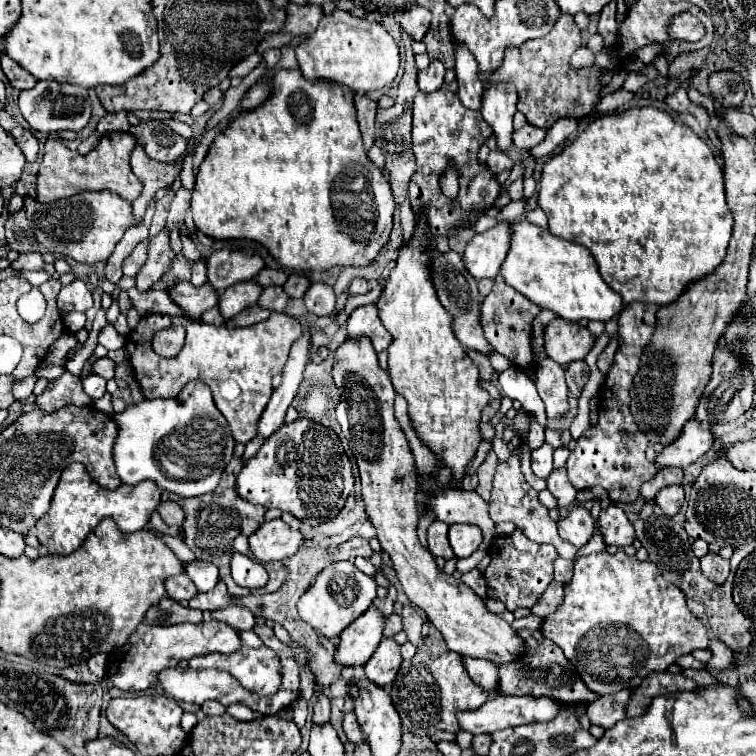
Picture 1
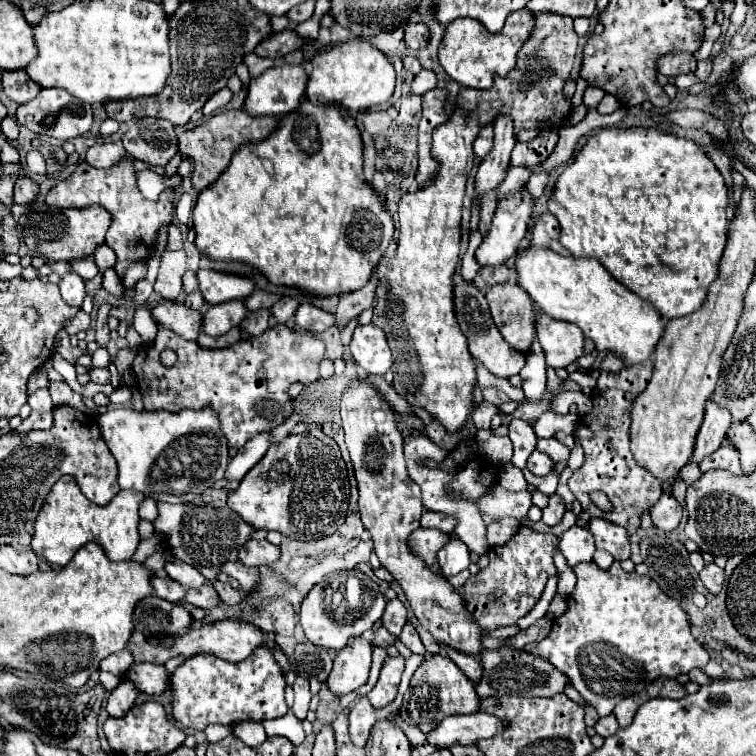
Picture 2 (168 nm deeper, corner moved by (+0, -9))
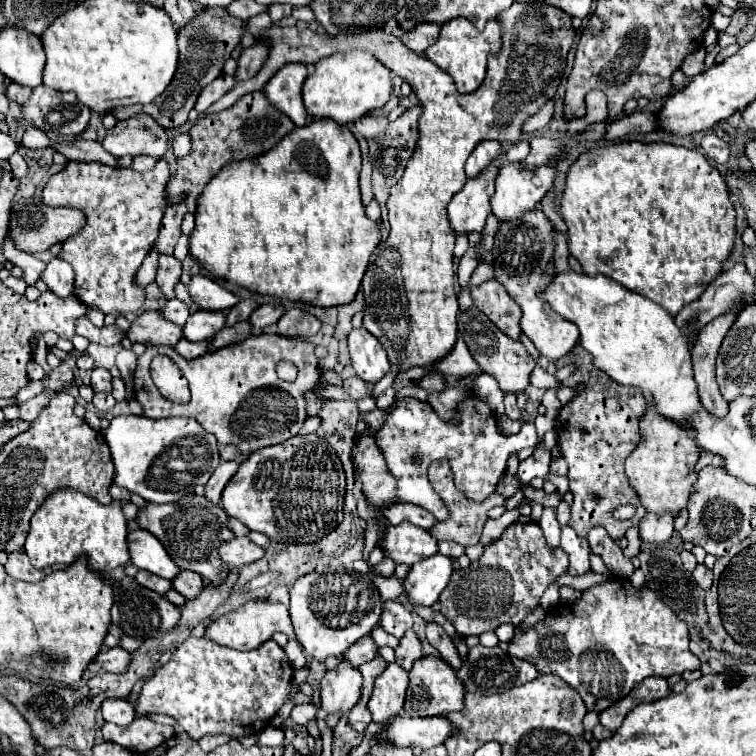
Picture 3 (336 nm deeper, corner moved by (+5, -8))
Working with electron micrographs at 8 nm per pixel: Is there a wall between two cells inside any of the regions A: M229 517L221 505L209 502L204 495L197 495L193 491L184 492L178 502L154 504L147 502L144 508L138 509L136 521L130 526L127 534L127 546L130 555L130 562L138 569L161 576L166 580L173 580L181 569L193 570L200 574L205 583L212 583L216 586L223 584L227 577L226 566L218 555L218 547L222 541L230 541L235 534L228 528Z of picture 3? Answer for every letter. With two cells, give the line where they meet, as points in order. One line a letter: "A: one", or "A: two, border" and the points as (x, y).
A: two, border (133, 525), (149, 531), (181, 568)

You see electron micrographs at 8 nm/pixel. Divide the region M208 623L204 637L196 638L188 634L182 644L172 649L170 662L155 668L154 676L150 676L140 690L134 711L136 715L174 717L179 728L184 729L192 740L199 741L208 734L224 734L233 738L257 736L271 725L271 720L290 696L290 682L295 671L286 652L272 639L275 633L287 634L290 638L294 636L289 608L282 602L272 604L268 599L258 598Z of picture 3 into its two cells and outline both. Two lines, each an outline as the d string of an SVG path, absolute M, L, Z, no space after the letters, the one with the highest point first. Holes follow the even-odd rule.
M250 600L244 605L240 605L237 610L232 610L227 614L222 614L217 620L208 622L205 631L205 637L218 645L228 646L229 649L247 651L258 648L262 643L272 639L273 634L283 633L287 636L294 636L294 628L289 614L289 608L286 608L282 602L268 602L267 600Z
M188 634L187 639L182 642L180 645L176 645L174 649L172 649L173 654L170 658L170 662L164 664L163 666L158 665L155 668L156 672L154 672L154 676L150 676L144 685L142 686L142 690L140 690L140 696L136 700L134 705L134 711L136 715L167 715L170 717L174 717L175 721L178 721L179 728L184 729L192 738L192 740L201 740L204 735L208 734L224 734L233 738L242 737L246 735L254 735L260 734L266 726L271 725L271 720L273 720L275 714L278 714L284 702L288 700L290 696L291 686L290 682L292 682L294 668L288 660L288 656L286 656L286 652L278 645L274 639L267 640L267 642L262 643L258 648L254 648L254 650L235 650L229 649L228 646L218 645L217 642L211 641L208 637L200 636L200 638L196 638L196 636L190 636Z

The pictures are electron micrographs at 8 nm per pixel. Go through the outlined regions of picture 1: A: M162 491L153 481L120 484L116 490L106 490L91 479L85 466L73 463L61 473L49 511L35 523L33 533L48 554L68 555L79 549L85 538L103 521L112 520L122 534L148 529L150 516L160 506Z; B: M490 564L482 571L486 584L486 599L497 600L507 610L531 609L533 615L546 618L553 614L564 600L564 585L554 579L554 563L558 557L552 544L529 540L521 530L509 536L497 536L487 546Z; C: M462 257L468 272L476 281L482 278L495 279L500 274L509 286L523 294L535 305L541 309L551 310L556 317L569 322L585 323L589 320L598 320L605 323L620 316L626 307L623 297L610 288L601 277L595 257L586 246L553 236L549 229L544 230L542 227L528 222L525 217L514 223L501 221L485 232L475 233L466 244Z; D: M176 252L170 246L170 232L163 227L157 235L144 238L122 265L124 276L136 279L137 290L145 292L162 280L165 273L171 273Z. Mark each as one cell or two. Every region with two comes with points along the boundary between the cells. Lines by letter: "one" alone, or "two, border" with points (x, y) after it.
A: one
B: two, border (553, 578), (532, 606), (532, 609)
C: two, border (512, 223), (509, 249), (499, 268), (499, 273)
D: two, border (150, 237), (146, 260), (138, 270), (135, 278)

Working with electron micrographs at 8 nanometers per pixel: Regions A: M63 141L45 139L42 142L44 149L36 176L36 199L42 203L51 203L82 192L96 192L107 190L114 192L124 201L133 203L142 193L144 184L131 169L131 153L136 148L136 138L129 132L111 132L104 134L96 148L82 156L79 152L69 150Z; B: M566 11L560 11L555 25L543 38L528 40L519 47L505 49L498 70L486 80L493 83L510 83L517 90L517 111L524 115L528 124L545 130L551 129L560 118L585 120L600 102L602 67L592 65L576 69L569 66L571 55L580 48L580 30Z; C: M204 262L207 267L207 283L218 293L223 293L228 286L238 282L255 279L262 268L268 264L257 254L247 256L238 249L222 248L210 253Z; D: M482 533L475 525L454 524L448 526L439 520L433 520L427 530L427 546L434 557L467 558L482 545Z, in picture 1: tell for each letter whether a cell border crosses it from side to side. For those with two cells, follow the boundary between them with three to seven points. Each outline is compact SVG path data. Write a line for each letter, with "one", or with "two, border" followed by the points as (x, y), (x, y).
A: one
B: one
C: one
D: two, border (449, 526), (447, 528), (447, 541), (456, 557)

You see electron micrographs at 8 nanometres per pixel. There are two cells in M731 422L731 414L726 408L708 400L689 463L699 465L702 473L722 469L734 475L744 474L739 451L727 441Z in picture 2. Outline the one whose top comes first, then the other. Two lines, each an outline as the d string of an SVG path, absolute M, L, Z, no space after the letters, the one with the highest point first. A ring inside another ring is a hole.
M708 400L689 463L700 465L703 459L717 451L727 441L731 422L731 414L726 408L718 407L713 400Z
M724 441L717 451L703 459L699 465L699 470L702 473L719 469L730 471L734 475L744 474L739 451L736 451L736 447L731 446L729 441Z

